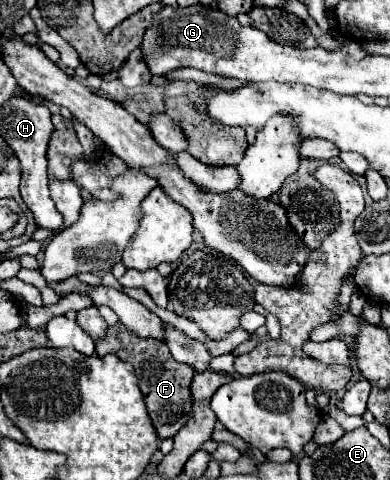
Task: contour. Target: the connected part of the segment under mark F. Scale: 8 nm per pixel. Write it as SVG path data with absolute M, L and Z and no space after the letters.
M117 322L115 326L109 326L105 338L95 344L95 352L97 356L115 354L117 358L131 362L135 366L139 386L145 396L145 404L153 420L153 426L157 428L159 438L171 438L179 432L179 428L187 424L187 420L191 418L191 406L193 406L191 380L195 376L195 370L189 368L187 364L175 362L169 354L169 348L165 348L161 340L141 338L133 334L129 328L125 328L121 322Z

